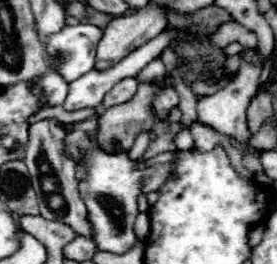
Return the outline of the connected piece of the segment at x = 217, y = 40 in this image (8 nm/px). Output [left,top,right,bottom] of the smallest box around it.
[208,21,256,49]

